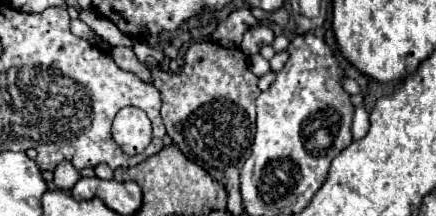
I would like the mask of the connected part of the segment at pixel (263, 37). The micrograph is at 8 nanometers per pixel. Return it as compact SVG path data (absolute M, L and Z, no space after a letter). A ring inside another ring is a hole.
M259 24L257 28L251 28L251 30L245 34L245 38L243 38L243 42L241 42L241 52L243 52L245 56L257 54L257 52L261 50L261 46L271 44L273 38L275 38L275 36L273 36L271 28L267 28L265 24Z

